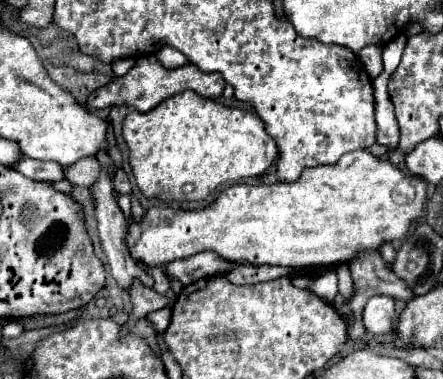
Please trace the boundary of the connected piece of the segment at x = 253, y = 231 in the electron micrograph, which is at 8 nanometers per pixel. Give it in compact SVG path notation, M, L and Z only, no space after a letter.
M360 149L360 151L350 151L348 155L342 155L340 161L336 161L334 165L320 165L320 167L314 167L314 169L304 169L302 175L292 183L278 181L278 183L272 183L272 185L230 185L204 209L192 209L190 211L190 209L174 209L170 205L154 205L144 213L142 223L138 223L134 217L130 217L128 233L126 233L126 247L128 247L128 253L132 255L134 261L140 261L148 267L154 267L154 265L160 267L164 263L170 263L170 261L176 261L176 259L186 259L186 257L192 257L192 255L202 253L202 251L214 251L222 259L232 261L232 263L240 263L240 265L280 265L280 267L294 267L294 269L316 267L316 265L328 267L328 265L338 265L342 261L350 261L358 251L378 249L386 241L396 241L396 239L406 237L410 225L422 213L424 199L426 199L426 183L420 177L408 177L400 169L396 169L390 161L378 161L370 151Z

